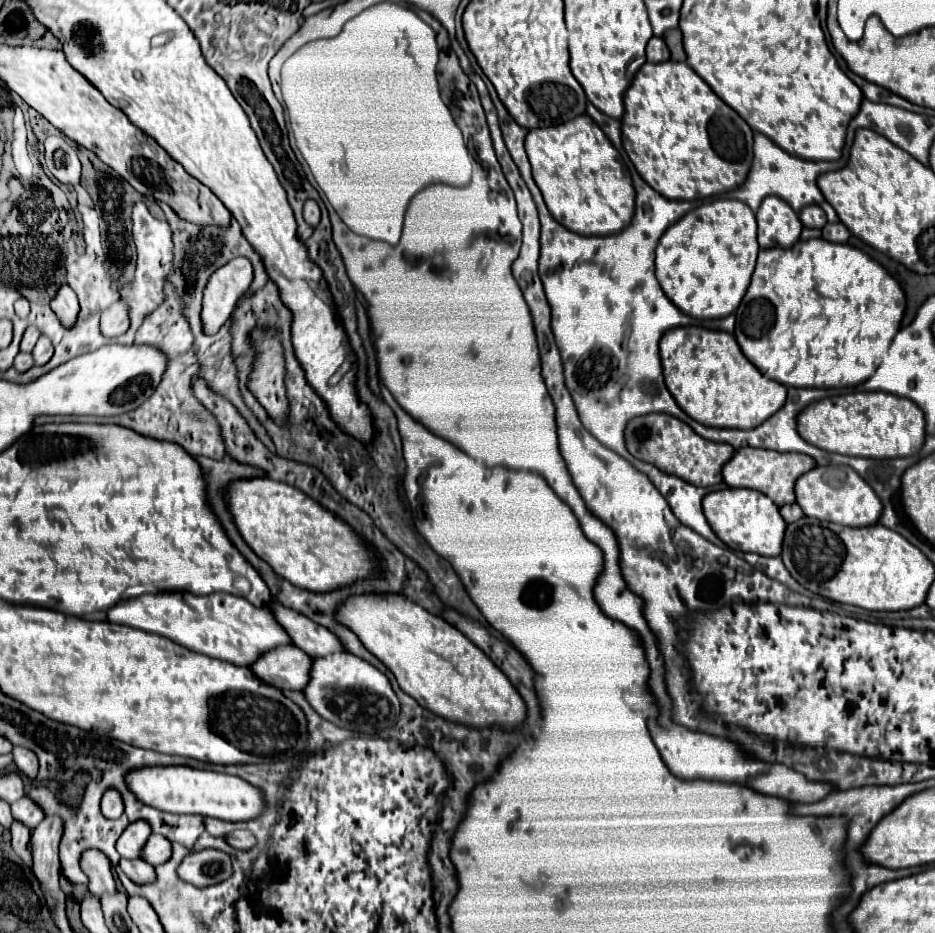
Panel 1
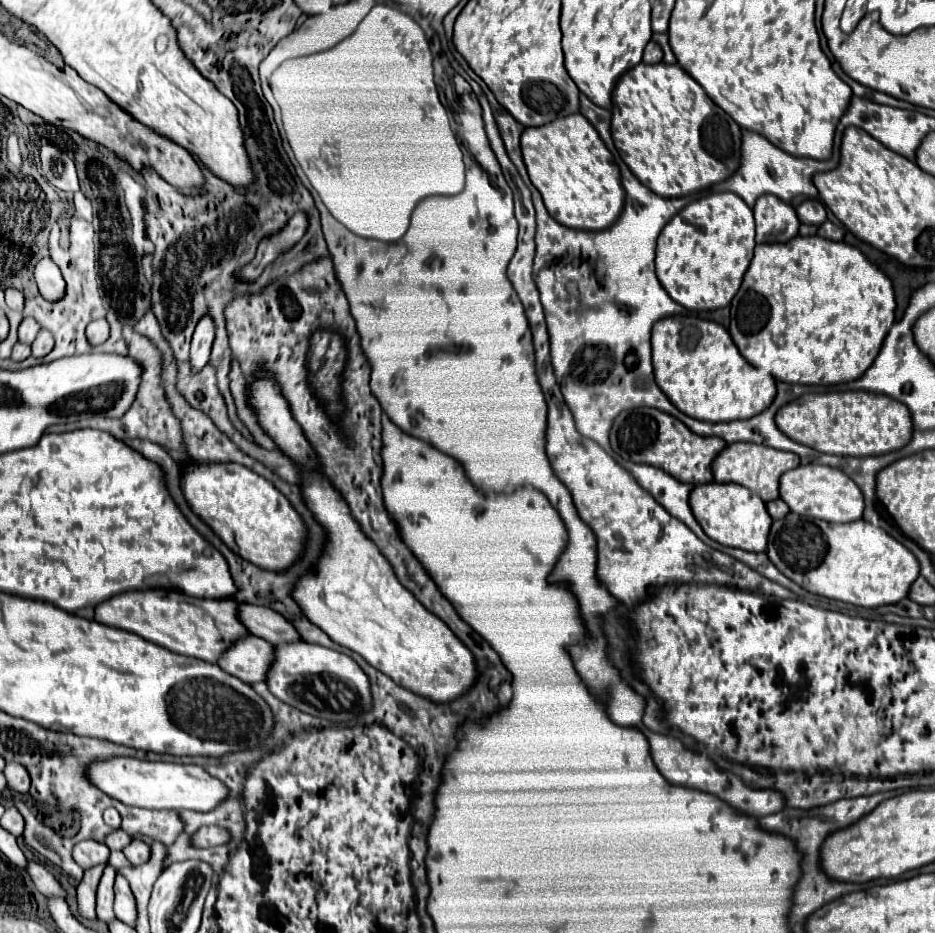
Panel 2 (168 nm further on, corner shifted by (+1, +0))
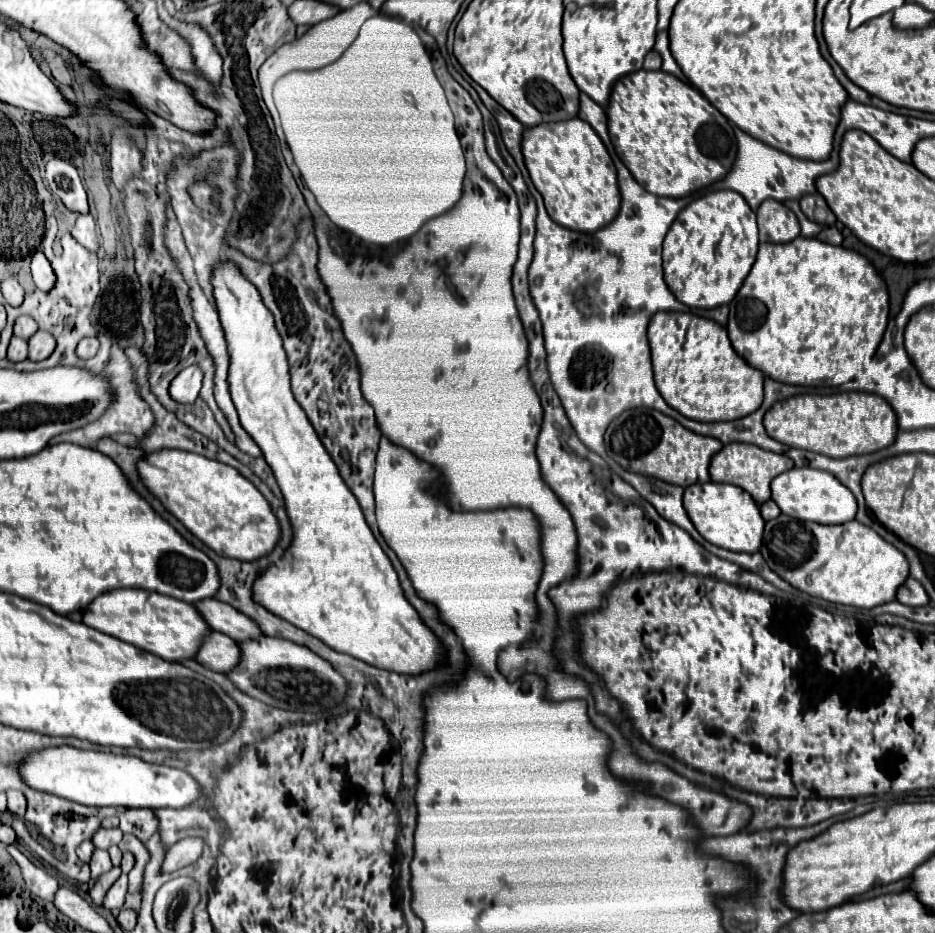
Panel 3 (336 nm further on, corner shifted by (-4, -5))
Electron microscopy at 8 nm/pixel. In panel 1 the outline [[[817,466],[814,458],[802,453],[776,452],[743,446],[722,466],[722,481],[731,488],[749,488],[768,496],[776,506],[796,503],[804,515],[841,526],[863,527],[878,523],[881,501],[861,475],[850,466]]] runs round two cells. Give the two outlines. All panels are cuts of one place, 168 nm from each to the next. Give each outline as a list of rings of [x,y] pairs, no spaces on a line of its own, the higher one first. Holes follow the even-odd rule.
[[[743,446],[735,450],[732,459],[722,466],[722,481],[731,488],[749,488],[768,496],[776,506],[795,503],[796,479],[816,467],[814,458],[802,453],[776,452],[766,448]]]
[[[816,465],[796,479],[795,503],[804,511],[804,515],[849,527],[872,526],[878,523],[882,505],[871,485],[850,466],[827,465]]]

